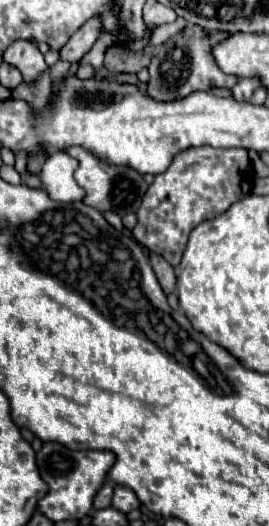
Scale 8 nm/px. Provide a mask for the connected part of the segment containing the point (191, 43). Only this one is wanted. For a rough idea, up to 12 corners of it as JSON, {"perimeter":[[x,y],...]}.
{"perimeter":[[187,25],[157,47],[147,95],[233,87],[213,47],[231,33]]}

